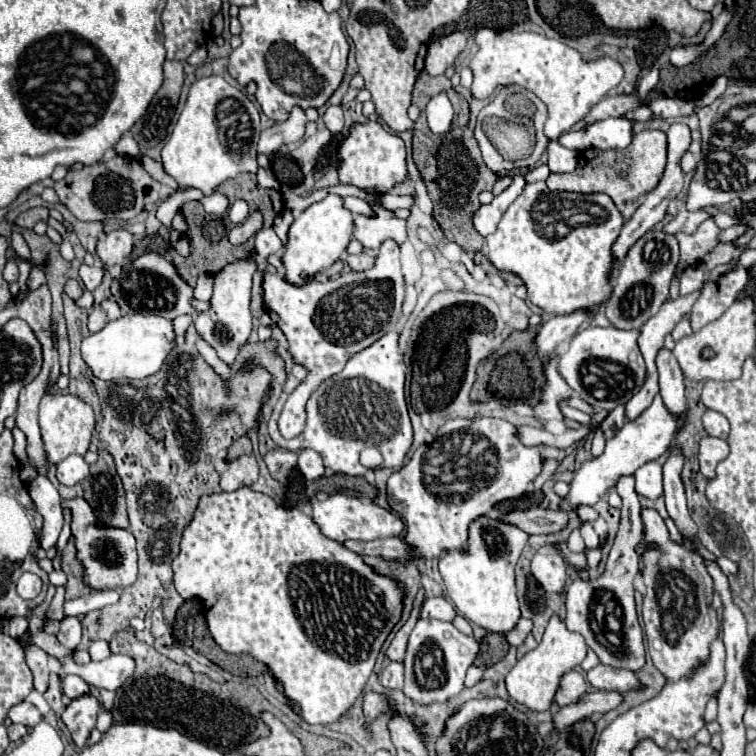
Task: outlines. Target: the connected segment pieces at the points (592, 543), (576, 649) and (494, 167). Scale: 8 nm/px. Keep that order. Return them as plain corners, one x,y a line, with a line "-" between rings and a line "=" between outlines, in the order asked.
582,522
581,525
582,528
580,529
580,531
585,542
584,552
588,551
589,549
597,548
599,545
598,536
594,532
592,524
588,522
=
553,615
547,629
545,629
545,635
543,635
543,641
529,653
525,653
517,665
509,671
507,679
505,679
505,685
507,685
507,693
509,697
519,703
519,705
525,705
529,711
547,711
553,703
553,695
559,687
559,679
565,671
577,667
583,659
585,659
585,653
587,653
587,643
581,635
577,633
571,633
567,631
565,623
=
479,117
477,127
475,127
475,139
477,139
477,143
479,143
483,161
487,163
487,167
489,167
491,171
495,171
495,173
499,173
499,171
509,171
507,161
495,151
495,147
493,147
493,145
489,143
489,139
485,137
485,133
483,133
483,129
481,129
481,117

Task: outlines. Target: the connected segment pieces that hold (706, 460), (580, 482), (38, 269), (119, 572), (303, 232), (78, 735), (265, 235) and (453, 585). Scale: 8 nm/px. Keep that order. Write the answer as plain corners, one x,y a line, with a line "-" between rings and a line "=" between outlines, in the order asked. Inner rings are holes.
703,437
701,443
699,443
699,467
701,467
701,473
711,479
715,475
715,467
719,465
719,461
723,461
729,453
729,445
727,441
723,439
717,439
717,437
=
657,395
653,399
653,403
635,421
627,421
621,427
621,431
617,431
617,435
607,441
607,447
605,447
601,457
585,461
575,471
575,477
571,481
571,489
569,489
561,509
569,509
569,507
575,509
577,505
595,505
607,489
615,487
615,483
621,475
633,475
647,461
659,459
669,449
671,441
681,431
681,427
683,427
683,423
663,405
661,395
=
45,261
35,263
35,265
31,267
29,279
27,279
29,289
37,289
37,287
39,287
39,285
43,285
43,283
47,283
47,277
45,277
=
83,497
65,499
63,507
71,511
71,537
75,541
77,561
85,567
85,585
95,591
131,585
137,579
137,549
133,533
127,529
99,525
91,505
=
327,195
323,201
313,203
301,211
287,233
287,243
283,247
283,267
285,281
291,285
305,285
307,279
327,271
337,259
343,257
353,233
353,213
343,207
343,199
337,195
=
83,693
65,707
61,719
67,725
71,739
75,741
77,747
81,747
87,741
91,729
95,727
99,707
101,707
99,699
93,693
=
261,229
257,235
255,235
255,261
259,265
259,269
263,269
267,265
267,257
269,255
275,255
279,253
283,247
281,239
275,235
273,229
=
481,517
469,525
467,553
449,551
439,559
439,573
445,581
449,599
467,621
483,627
487,633
507,635
521,619
513,569
527,539
529,535
513,525
505,525
493,517

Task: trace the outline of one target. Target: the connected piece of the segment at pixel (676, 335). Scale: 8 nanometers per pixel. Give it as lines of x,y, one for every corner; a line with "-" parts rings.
685,315
677,325
675,325
675,329
673,329
673,339
675,341
679,341
681,337
685,337
685,335
691,335
693,331
691,331
691,319
689,319
689,315

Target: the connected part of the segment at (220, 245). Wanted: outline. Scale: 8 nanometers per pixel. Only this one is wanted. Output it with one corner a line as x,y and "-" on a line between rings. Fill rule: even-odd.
187,201
183,207
181,207
181,213
185,215
185,221
187,221
187,239
191,243
191,255
187,257
181,257
181,255
173,255
173,265
177,269
177,273
181,275
183,281
187,281
191,287
195,287
195,281
197,281
197,275
199,273
211,273
215,275
217,271
221,271
227,263
233,263
237,259
247,259
249,255
253,257
253,247
251,247
251,241
247,241
245,245
239,245
239,247
233,247
227,239
229,231
231,231
231,221
227,219
227,215
207,215
203,211
203,205
199,201

